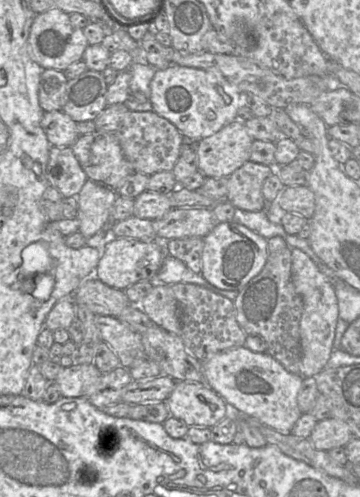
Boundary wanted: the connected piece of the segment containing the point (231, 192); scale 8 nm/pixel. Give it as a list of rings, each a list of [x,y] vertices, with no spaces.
[[[246,162],[228,177],[228,193],[225,200],[237,209],[249,212],[263,211],[265,200],[262,186],[275,171],[274,166]]]

